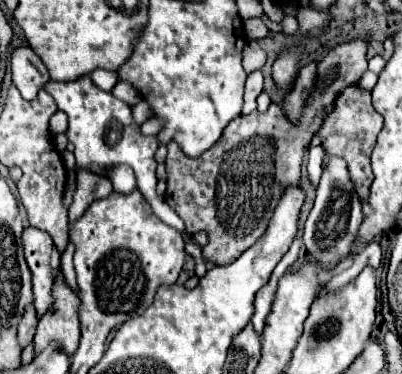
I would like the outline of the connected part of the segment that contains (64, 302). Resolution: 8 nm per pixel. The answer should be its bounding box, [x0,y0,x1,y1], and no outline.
[34,276,80,356]

